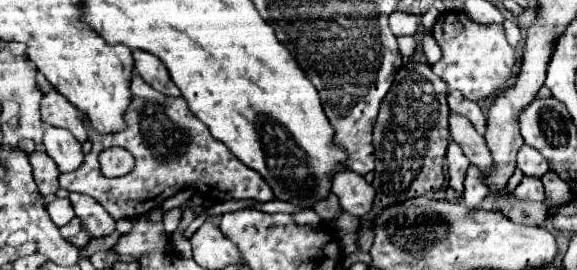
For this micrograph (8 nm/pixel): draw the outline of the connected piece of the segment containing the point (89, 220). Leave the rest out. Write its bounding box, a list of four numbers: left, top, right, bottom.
[68,192,114,238]

